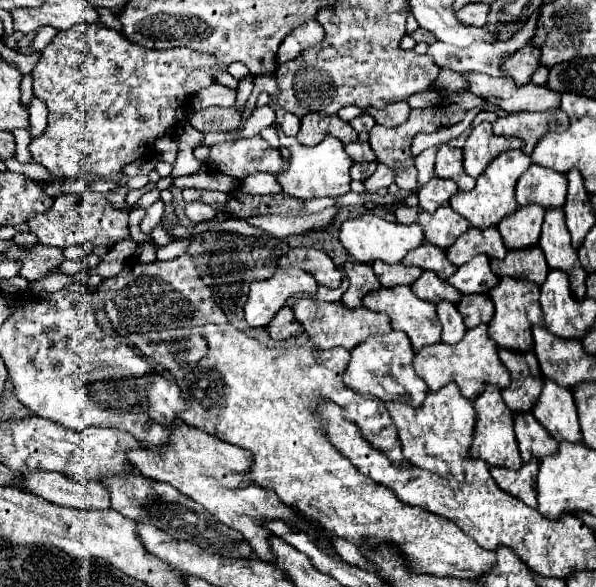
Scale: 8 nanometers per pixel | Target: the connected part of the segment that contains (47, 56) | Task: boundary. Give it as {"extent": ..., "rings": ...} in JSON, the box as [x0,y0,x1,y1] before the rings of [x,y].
{"extent":[28,24,210,184],"rings":[[[78,24],[78,26],[72,26],[68,30],[60,30],[56,34],[56,38],[42,50],[42,56],[36,64],[36,68],[32,70],[32,80],[34,80],[34,94],[38,98],[42,98],[48,106],[48,124],[46,124],[46,130],[42,136],[34,138],[28,146],[30,154],[32,154],[32,162],[38,162],[42,164],[50,174],[52,174],[52,180],[54,184],[64,184],[66,180],[76,180],[80,174],[84,172],[92,172],[96,176],[100,176],[100,180],[104,182],[120,182],[122,180],[122,168],[126,164],[132,164],[134,160],[138,158],[150,158],[150,154],[154,152],[154,142],[164,136],[168,130],[172,130],[178,120],[176,120],[176,112],[184,106],[184,94],[186,94],[186,88],[184,88],[184,82],[186,78],[196,70],[208,70],[208,56],[210,54],[204,54],[204,52],[198,52],[198,50],[190,50],[190,48],[170,48],[170,50],[154,50],[154,48],[144,48],[140,44],[134,44],[130,40],[124,38],[124,34],[112,30],[112,28],[106,28],[106,26],[96,26],[96,24]]]}

